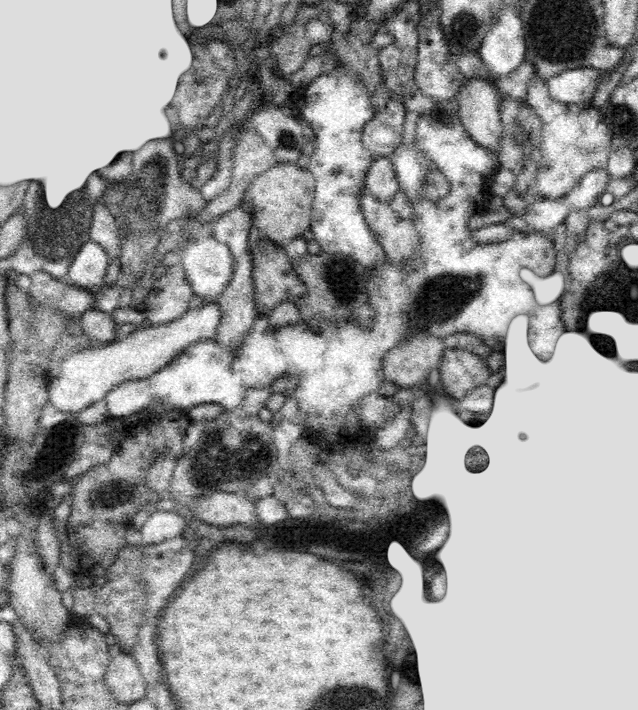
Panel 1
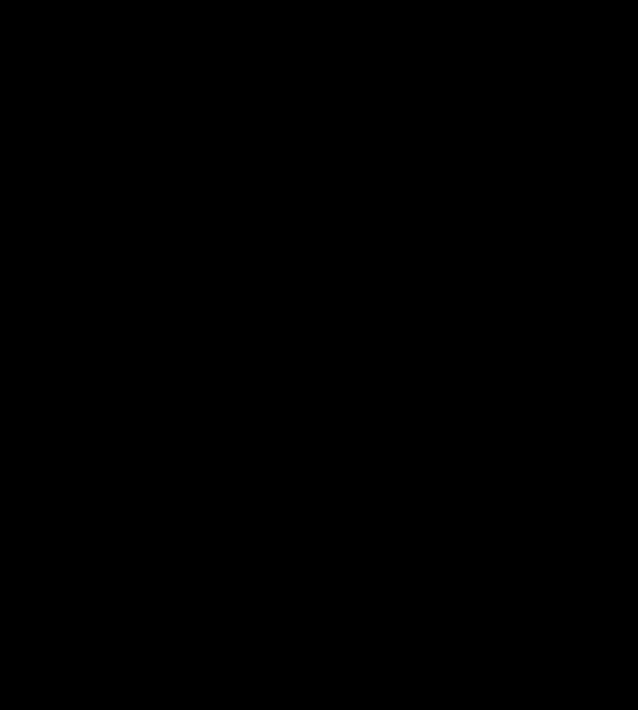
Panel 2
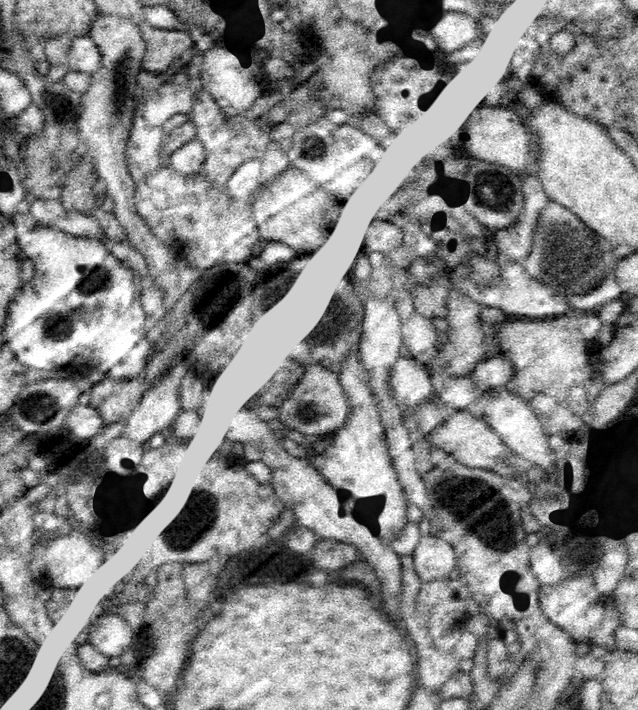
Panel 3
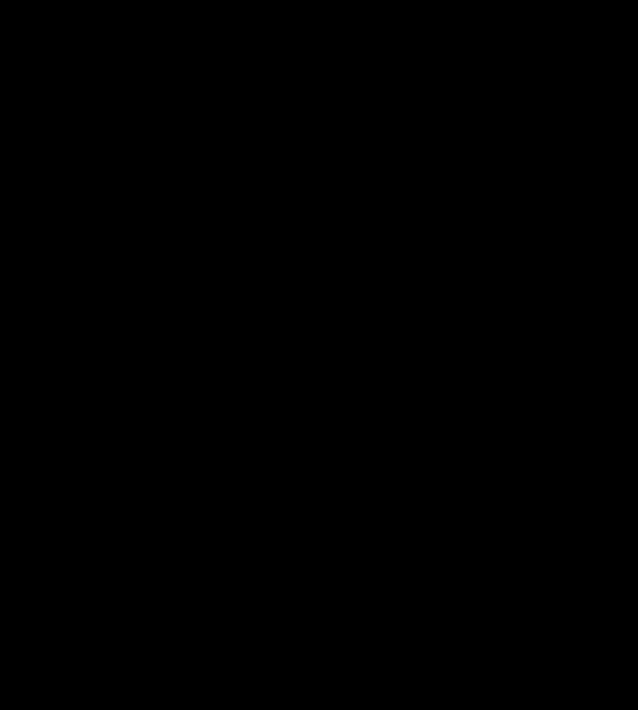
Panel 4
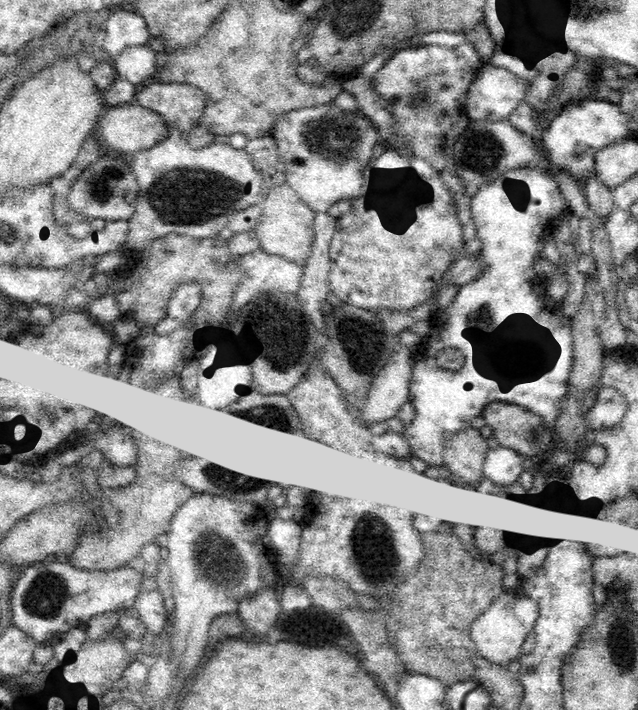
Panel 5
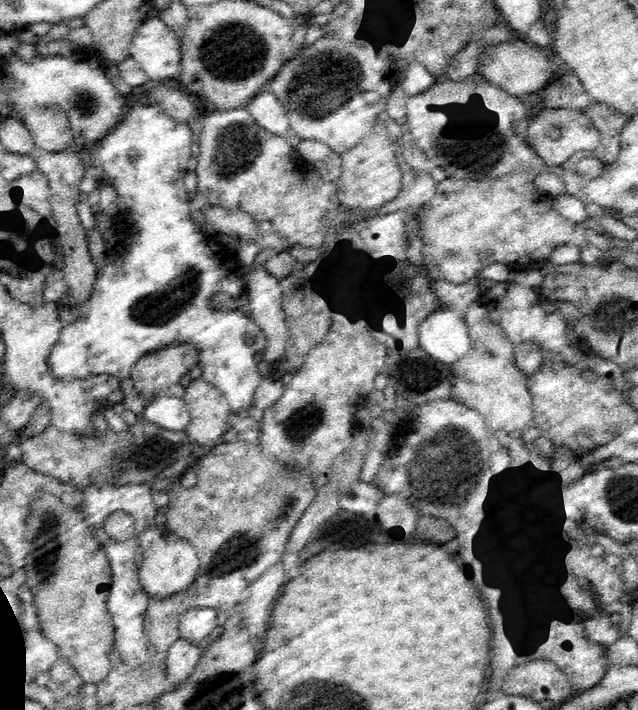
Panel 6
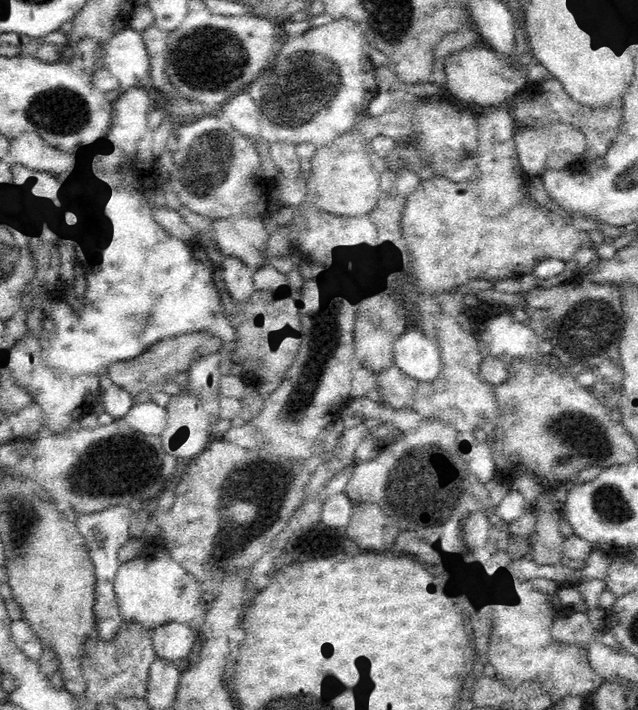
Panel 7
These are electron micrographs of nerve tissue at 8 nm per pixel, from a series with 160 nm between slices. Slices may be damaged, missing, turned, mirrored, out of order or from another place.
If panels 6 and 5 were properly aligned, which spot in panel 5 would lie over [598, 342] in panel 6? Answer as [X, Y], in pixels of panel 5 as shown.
[62, 438]

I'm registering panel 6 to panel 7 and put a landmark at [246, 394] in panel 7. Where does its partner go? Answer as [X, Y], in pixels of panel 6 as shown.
[268, 386]

